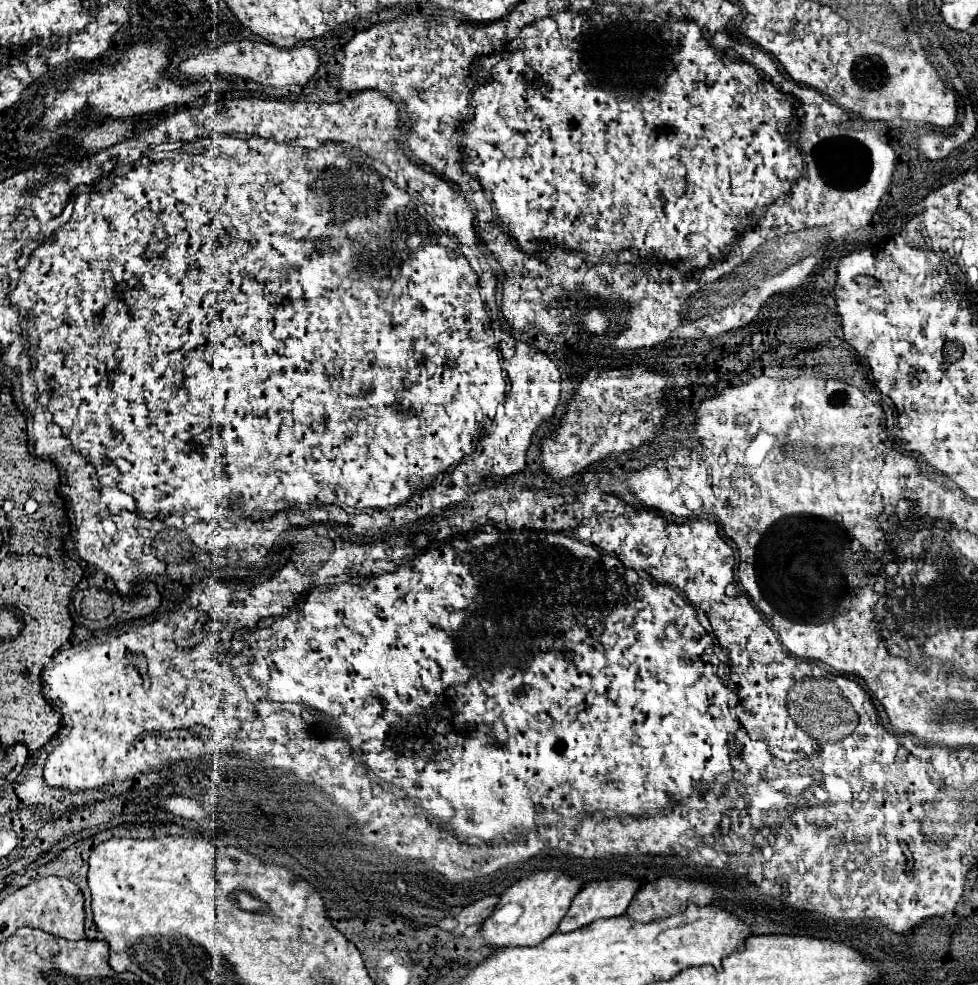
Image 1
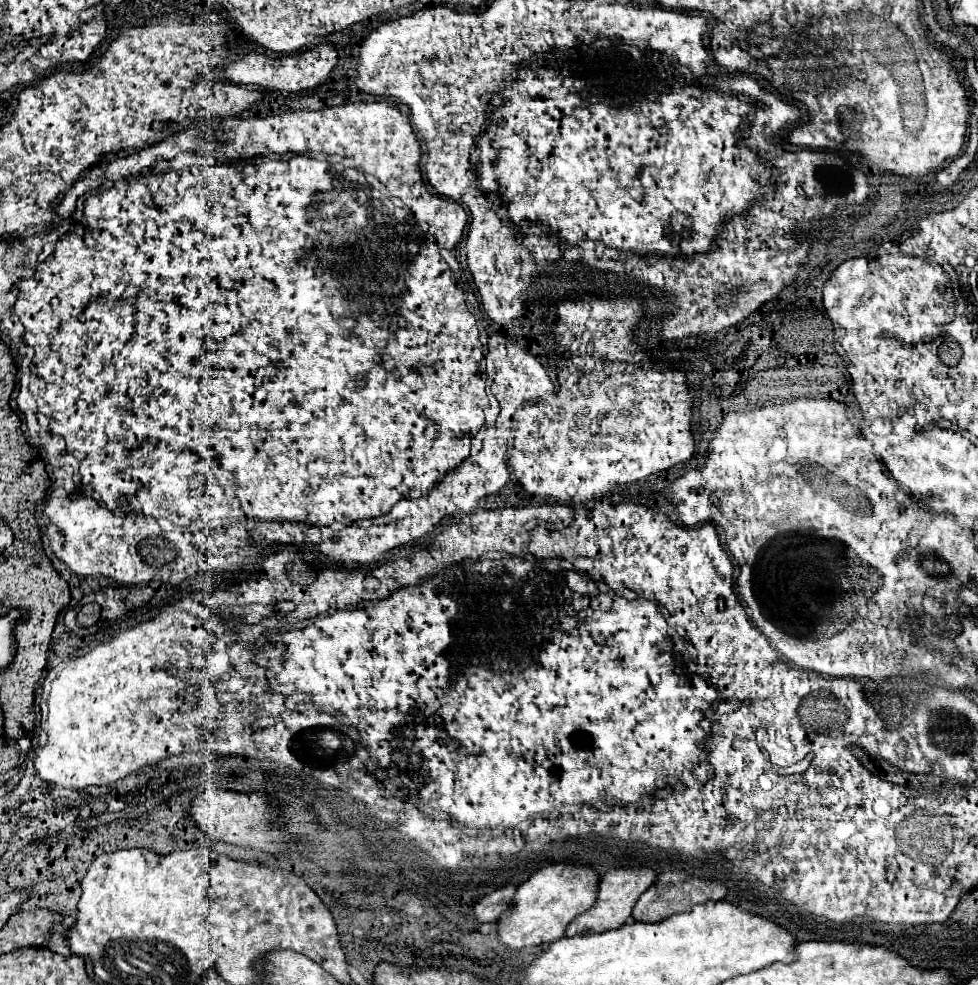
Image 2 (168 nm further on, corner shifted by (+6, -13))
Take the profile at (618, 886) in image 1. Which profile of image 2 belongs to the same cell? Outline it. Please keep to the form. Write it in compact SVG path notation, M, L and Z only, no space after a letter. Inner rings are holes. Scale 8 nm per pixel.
M620 868L620 870L606 872L600 880L598 898L596 898L594 906L570 922L570 926L566 928L566 936L598 934L598 932L604 932L604 930L620 928L626 922L626 918L632 914L632 908L634 908L636 900L640 898L640 894L650 888L654 876L656 874L652 870L624 870L624 868Z

